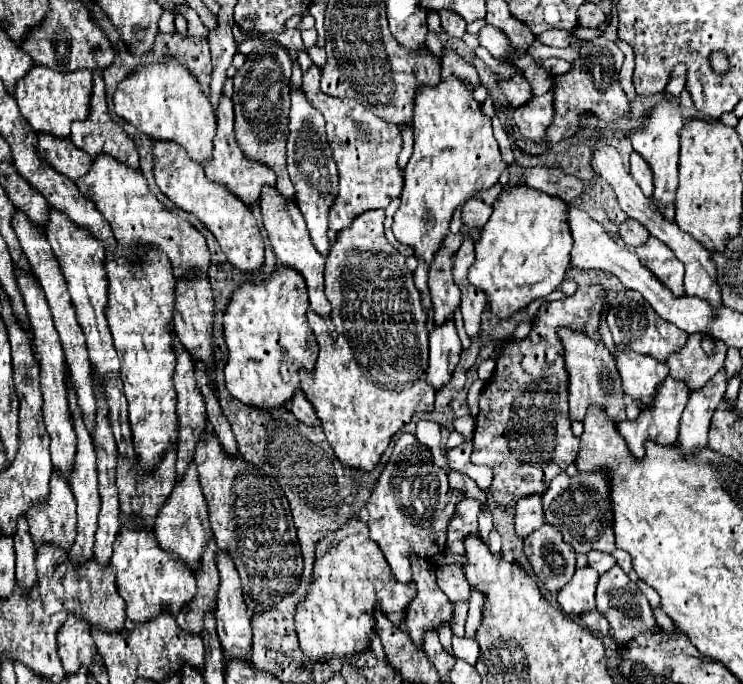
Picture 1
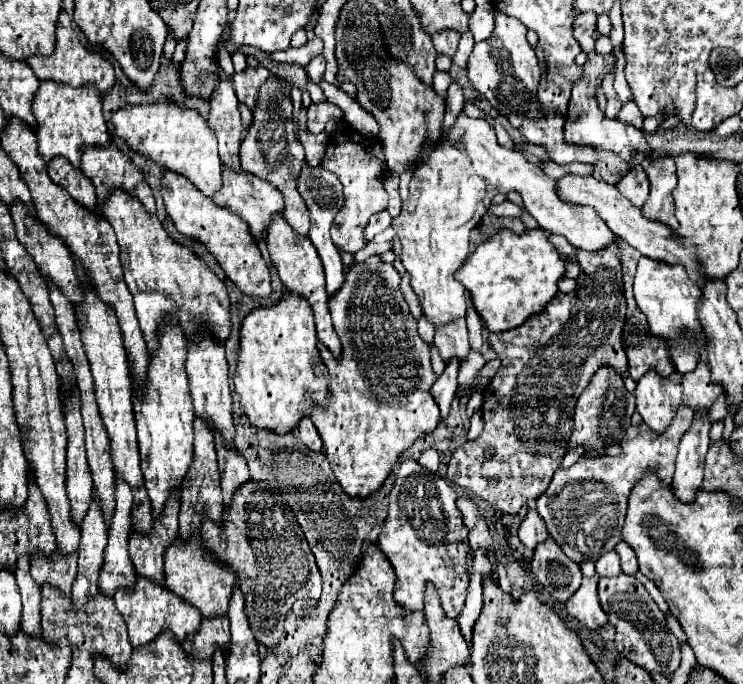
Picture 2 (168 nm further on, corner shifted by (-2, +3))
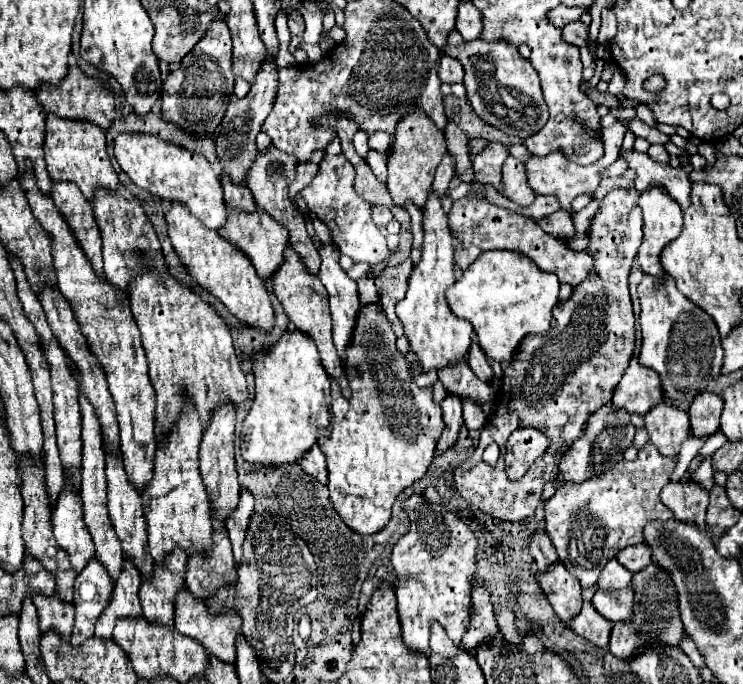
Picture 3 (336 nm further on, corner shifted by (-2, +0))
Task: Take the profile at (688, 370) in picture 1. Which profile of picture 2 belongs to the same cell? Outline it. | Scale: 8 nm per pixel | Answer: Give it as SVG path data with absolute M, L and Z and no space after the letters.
M700 363L696 371L686 373L682 377L682 403L690 407L694 413L704 413L710 411L712 403L720 395L720 385L716 385L710 377L710 369L706 363Z

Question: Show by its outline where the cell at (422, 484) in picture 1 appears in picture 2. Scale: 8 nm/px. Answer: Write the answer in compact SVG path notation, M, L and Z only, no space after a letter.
M404 459L398 465L396 483L390 493L390 511L388 521L384 523L384 529L380 533L380 549L384 551L386 559L396 571L396 587L394 587L394 601L406 609L406 611L422 611L422 599L426 585L432 583L436 593L440 595L442 609L446 617L456 619L464 607L466 589L468 589L468 573L466 573L466 561L470 557L470 543L468 543L468 529L462 523L462 513L456 507L456 491L454 487L440 475L428 473L424 467L420 467L414 459Z

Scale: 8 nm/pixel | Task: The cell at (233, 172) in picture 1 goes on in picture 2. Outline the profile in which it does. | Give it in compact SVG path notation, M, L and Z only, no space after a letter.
M224 169L222 177L224 177L224 185L222 185L220 193L216 193L214 203L236 213L242 221L246 221L254 241L264 239L268 225L274 221L274 215L284 211L284 199L280 197L280 191L272 189L272 185L268 185L266 181L260 181L258 177L252 177L250 173L244 173L244 171L232 173L232 169Z

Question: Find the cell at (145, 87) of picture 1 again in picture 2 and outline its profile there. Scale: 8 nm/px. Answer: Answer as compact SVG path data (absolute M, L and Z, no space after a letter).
M158 101L158 103L148 103L148 105L130 105L130 107L120 109L112 115L112 125L114 125L114 133L132 151L144 155L146 159L154 161L156 165L160 165L166 171L172 171L172 173L186 177L206 197L212 197L216 191L220 191L220 187L222 187L222 165L220 165L220 157L216 153L216 139L212 137L212 133L208 133L208 123L198 115L198 111L180 109L172 101Z

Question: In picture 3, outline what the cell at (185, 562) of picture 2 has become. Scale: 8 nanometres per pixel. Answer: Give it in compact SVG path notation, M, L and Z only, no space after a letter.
M184 586L180 590L180 600L176 600L176 616L174 616L174 626L178 632L196 638L208 654L218 656L224 662L234 662L236 660L236 648L234 648L234 640L240 632L240 616L236 610L228 612L220 612L220 614L212 614L210 606L204 600L196 600L196 596L192 596L192 592L188 592L188 588Z

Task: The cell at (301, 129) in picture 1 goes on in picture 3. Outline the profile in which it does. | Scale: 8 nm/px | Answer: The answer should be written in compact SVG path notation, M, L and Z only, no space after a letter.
M322 244L320 246L320 280L328 290L330 296L330 312L332 312L332 334L334 344L338 348L340 358L346 356L348 340L352 338L356 314L360 310L360 298L358 298L358 286L338 264L340 252L336 252L336 246Z

